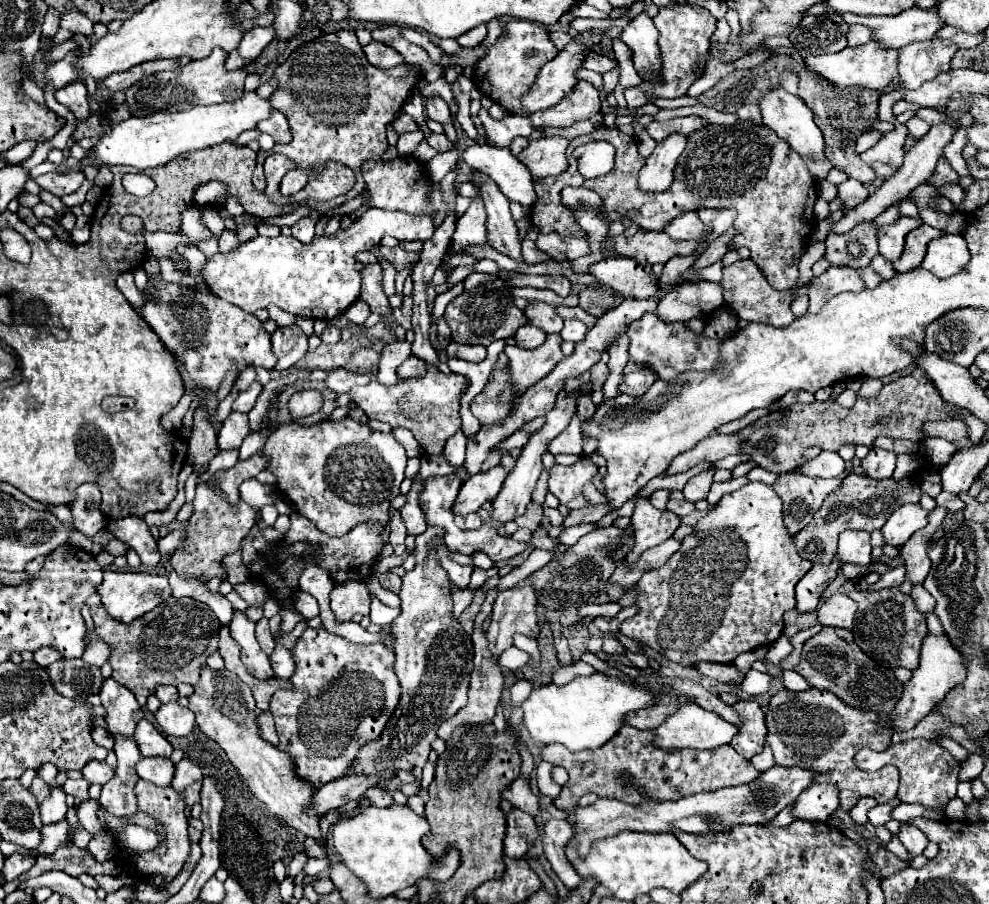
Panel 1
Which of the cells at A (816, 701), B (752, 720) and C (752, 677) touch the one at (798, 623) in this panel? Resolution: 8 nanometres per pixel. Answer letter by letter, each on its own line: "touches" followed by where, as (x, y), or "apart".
A: apart
B: apart
C: apart

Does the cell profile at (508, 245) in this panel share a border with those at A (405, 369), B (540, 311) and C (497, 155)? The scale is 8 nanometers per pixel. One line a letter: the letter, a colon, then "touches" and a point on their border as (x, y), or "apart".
A: apart
B: apart
C: touches (496, 185)

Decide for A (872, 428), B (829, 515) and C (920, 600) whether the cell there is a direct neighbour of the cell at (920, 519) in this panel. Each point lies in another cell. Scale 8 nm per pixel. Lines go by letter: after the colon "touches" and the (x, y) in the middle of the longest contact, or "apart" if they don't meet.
A: apart
B: touches (896, 509)
C: apart

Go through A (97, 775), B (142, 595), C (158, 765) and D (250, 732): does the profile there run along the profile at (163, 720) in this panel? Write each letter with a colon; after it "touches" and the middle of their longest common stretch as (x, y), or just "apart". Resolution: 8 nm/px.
A: apart
B: apart
C: apart
D: touches (193, 714)

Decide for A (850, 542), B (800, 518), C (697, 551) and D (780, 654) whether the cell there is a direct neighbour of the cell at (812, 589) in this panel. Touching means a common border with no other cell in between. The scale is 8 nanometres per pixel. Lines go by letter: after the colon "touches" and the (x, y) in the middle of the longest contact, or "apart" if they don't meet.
A: touches (838, 559)
B: apart
C: touches (796, 584)
D: apart

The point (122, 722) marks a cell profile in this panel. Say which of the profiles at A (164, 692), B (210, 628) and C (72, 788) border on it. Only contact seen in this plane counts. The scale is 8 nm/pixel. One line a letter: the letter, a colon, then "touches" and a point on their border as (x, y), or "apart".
A: apart
B: touches (127, 689)
C: apart

